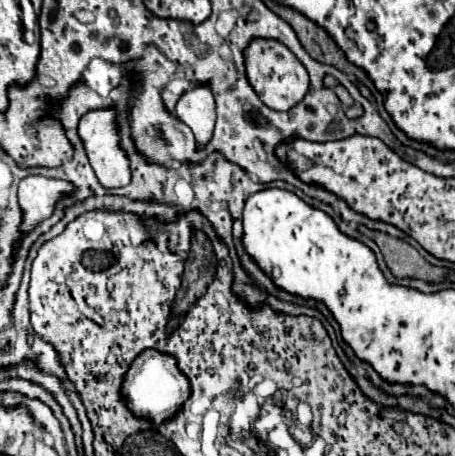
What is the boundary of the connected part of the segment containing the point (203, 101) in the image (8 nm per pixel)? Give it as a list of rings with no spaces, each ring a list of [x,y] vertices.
[[[195,85],[187,91],[175,109],[177,119],[196,130],[198,149],[205,147],[210,141],[216,120],[216,104],[207,85]]]

